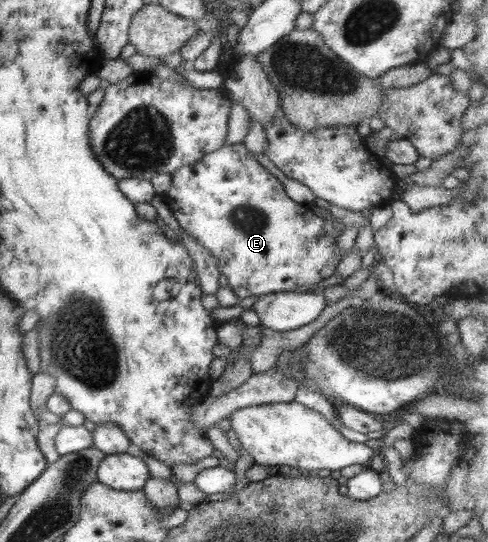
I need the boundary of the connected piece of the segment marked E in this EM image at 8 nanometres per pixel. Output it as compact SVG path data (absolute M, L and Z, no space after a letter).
M242 144L222 146L219 150L204 155L204 158L198 160L198 162L180 167L171 173L171 181L172 188L167 194L162 195L163 201L180 224L180 227L218 259L219 271L229 280L228 286L233 290L233 293L237 294L241 299L248 298L248 296L260 297L278 292L308 292L312 286L316 286L321 280L335 273L336 265L343 257L340 255L340 249L336 246L336 237L344 230L345 226L340 224L338 220L332 222L316 215L310 205L300 204L292 200L286 194L282 181L262 167L254 155L244 148Z

